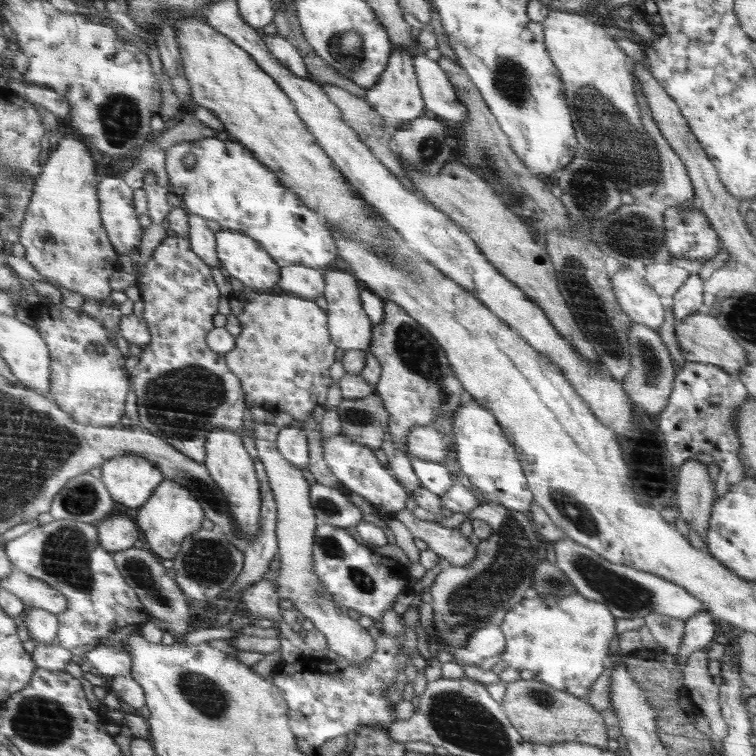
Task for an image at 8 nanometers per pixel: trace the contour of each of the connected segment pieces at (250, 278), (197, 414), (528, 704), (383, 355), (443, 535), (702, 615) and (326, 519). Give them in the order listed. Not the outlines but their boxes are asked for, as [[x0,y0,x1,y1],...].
[[215,229,282,294],[131,235,247,463],[502,677,608,748],[368,301,466,451],[394,509,477,566],[677,611,718,664],[311,483,363,529]]

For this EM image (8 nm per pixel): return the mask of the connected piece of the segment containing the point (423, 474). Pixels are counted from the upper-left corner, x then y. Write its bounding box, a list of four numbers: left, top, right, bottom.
[410,455,453,495]

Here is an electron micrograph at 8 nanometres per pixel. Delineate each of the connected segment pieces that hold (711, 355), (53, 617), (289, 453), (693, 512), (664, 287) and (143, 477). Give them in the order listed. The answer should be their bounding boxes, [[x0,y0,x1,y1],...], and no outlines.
[[675,309,750,375],[25,607,59,644],[277,421,308,468],[674,455,716,541],[644,264,690,297],[102,455,167,508]]

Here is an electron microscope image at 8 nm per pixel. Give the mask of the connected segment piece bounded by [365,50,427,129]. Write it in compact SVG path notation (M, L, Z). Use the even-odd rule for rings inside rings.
M392 50L388 68L381 74L377 84L367 89L365 96L368 104L396 129L406 126L409 120L427 114L413 65L413 57L408 50Z

